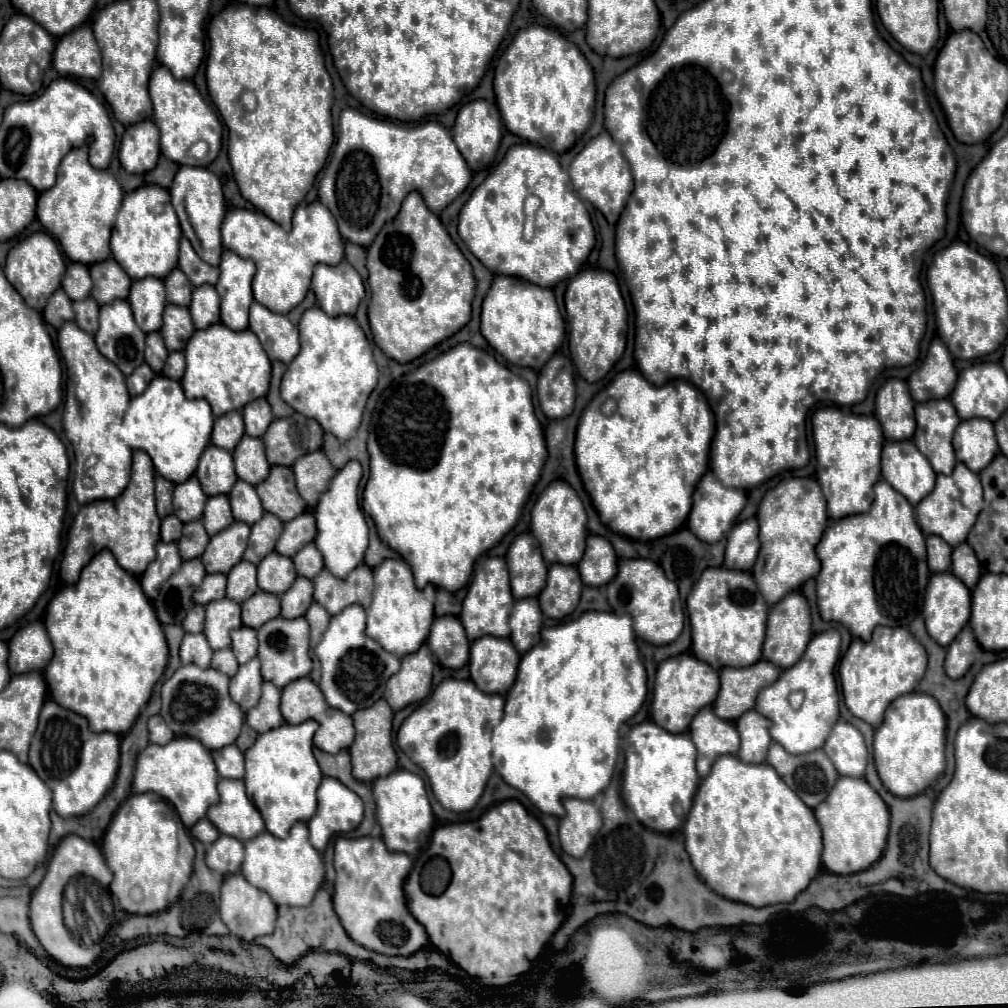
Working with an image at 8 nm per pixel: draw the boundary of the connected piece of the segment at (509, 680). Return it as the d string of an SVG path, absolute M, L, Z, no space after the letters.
M486 635L470 645L470 677L480 691L506 695L516 679L520 653L510 639Z

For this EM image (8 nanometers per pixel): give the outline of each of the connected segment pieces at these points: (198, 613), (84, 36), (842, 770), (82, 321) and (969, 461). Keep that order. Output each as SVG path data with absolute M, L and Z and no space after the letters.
M194 605L188 611L182 627L184 627L186 633L202 633L202 623L204 623L204 607L202 605Z
M80 25L58 39L54 51L54 69L62 75L98 79L102 73L100 47L90 25Z
M840 719L830 731L824 751L840 775L864 777L868 749L862 733L854 725Z
M86 297L82 301L74 301L74 311L76 311L76 323L86 331L86 333L96 333L98 331L98 311L100 305L94 303L94 299Z
M988 419L962 421L952 439L956 459L966 463L970 471L980 473L998 455L998 443L994 437L994 423Z

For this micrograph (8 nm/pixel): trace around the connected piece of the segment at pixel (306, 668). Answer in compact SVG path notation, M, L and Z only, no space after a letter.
M276 617L270 619L268 623L264 623L258 629L258 659L262 663L262 677L264 681L272 681L278 689L286 687L290 681L306 677L312 669L312 661L308 657L308 623L304 617L298 619L284 619L284 617Z

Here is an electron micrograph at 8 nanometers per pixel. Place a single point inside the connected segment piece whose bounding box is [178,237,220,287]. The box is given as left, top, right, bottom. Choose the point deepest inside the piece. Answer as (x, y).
(199, 272)

